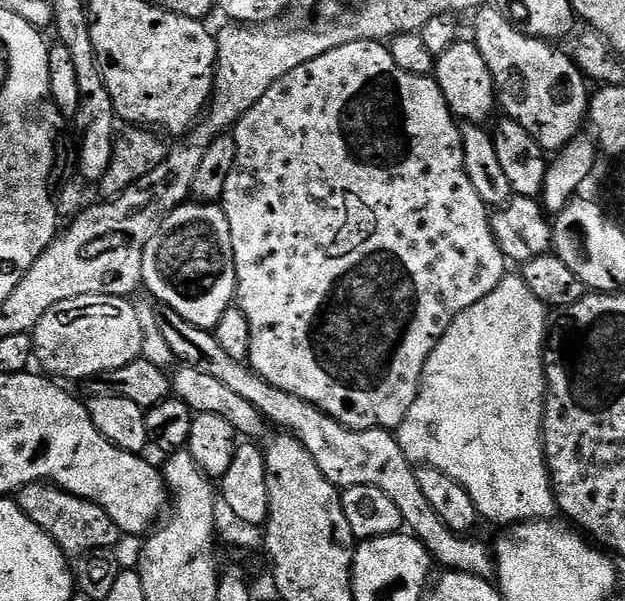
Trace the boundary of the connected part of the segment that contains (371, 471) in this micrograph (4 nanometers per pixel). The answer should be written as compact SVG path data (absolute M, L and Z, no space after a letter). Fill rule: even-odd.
M160 305L155 309L157 311L153 313L152 319L156 322L156 331L160 334L161 341L172 350L173 357L180 359L176 361L179 361L185 367L198 369L209 377L215 377L221 385L227 385L233 393L238 393L238 397L250 401L250 405L254 405L254 409L258 409L258 413L264 416L269 424L277 423L280 426L277 428L281 432L293 435L306 449L306 453L310 453L310 457L314 457L314 465L318 465L318 469L322 469L322 473L337 489L347 489L358 485L370 485L374 489L382 489L382 493L386 493L386 497L390 497L390 501L394 501L394 505L398 505L398 509L404 518L404 527L416 536L416 540L427 549L428 554L439 566L441 563L441 568L444 571L457 571L489 581L496 579L496 556L493 548L489 544L487 547L480 539L468 539L472 537L458 531L452 531L450 525L446 525L442 521L442 517L438 517L438 513L434 513L430 501L426 501L422 489L418 489L418 477L413 464L409 463L406 453L402 453L400 443L396 440L393 432L381 430L351 431L350 428L343 427L310 401L286 393L282 389L278 389L278 385L270 385L270 381L262 378L247 362L234 361L234 357L229 357L222 349L222 345L218 345L212 331L203 331L198 325L190 325L190 321L178 317L178 313L174 313L174 309L169 307Z

